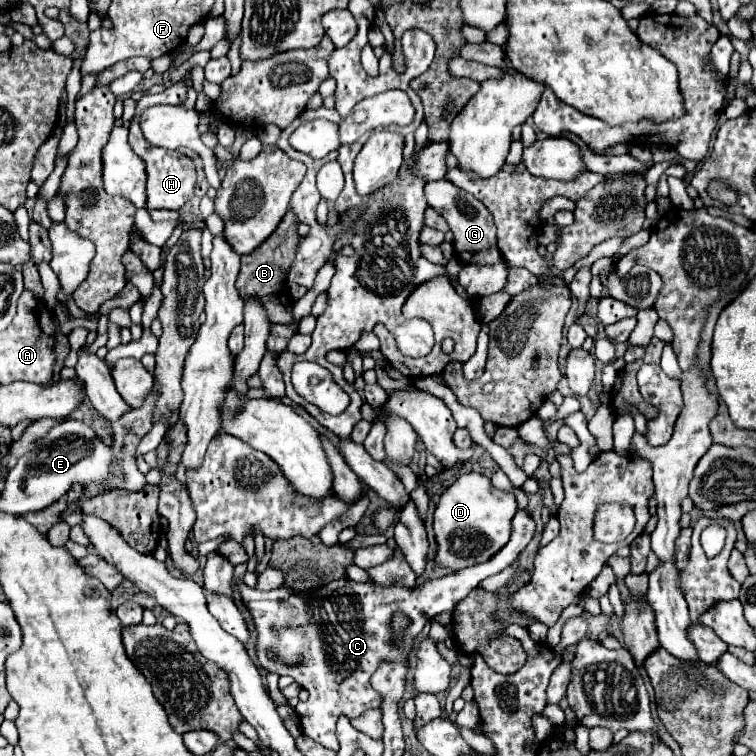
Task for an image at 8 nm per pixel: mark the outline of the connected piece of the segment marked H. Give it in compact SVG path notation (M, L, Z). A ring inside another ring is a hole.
M129 136L129 144L135 150L135 154L145 162L147 172L147 210L163 208L163 210L181 210L181 206L195 196L195 184L197 184L197 168L195 160L177 152L177 150L163 150L157 146L151 146L141 136Z

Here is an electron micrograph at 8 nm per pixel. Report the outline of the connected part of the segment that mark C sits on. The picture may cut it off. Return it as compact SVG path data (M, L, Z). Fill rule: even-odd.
M517 510L517 514L513 516L511 522L511 538L509 542L503 546L503 550L499 550L499 554L495 554L495 558L489 558L487 562L479 564L479 566L471 566L467 570L459 570L435 580L427 580L421 586L415 588L405 588L405 586L375 586L375 582L367 580L367 582L355 582L349 578L341 578L341 580L333 580L327 582L319 588L311 588L311 590L303 590L303 592L293 592L293 588L289 586L279 586L275 590L269 592L261 592L255 588L245 586L243 582L239 582L239 592L243 596L243 602L247 604L247 608L253 614L255 626L257 626L257 660L259 666L263 666L269 672L277 672L277 674L289 674L293 676L305 690L308 691L309 697L307 701L300 701L295 710L299 714L301 720L301 730L305 736L309 736L311 740L319 742L325 748L331 750L339 750L339 742L335 736L335 722L341 714L347 714L349 718L359 718L363 716L367 710L371 708L379 708L383 698L379 698L379 692L373 690L369 678L371 674L377 670L379 662L403 662L409 664L409 654L413 650L413 642L415 638L421 634L423 626L433 618L433 614L439 612L449 612L453 610L453 606L463 600L473 588L477 588L485 578L499 574L503 568L507 568L517 556L519 552L529 544L531 536L535 532L535 522L531 518L529 512ZM401 610L403 614L407 614L411 618L411 630L405 632L403 640L399 642L399 648L391 648L389 644L389 618L393 612ZM273 628L279 630L279 638L275 638Z

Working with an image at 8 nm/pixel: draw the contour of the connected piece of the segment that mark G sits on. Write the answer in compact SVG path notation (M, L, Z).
M445 178L427 182L423 190L429 206L435 208L447 220L453 232L453 250L457 260L461 260L461 264L469 266L471 262L475 266L493 266L495 262L503 262L503 254L499 254L499 248L497 248L493 214L487 210L487 206L483 206L483 202L479 202L475 196L467 194L465 190L455 188L455 184L447 182Z

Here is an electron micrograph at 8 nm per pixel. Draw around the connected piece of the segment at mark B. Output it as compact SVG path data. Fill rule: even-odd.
M287 212L283 222L279 224L279 230L275 230L275 234L271 234L271 238L267 238L267 242L263 242L263 246L259 246L259 250L253 250L251 254L241 256L241 272L237 278L237 288L239 294L251 296L257 294L263 304L267 306L267 314L271 322L281 322L281 324L289 324L293 322L293 302L287 296L287 282L285 282L285 274L295 258L295 250L301 242L301 236L297 234L297 226L299 220L295 218L293 212Z

